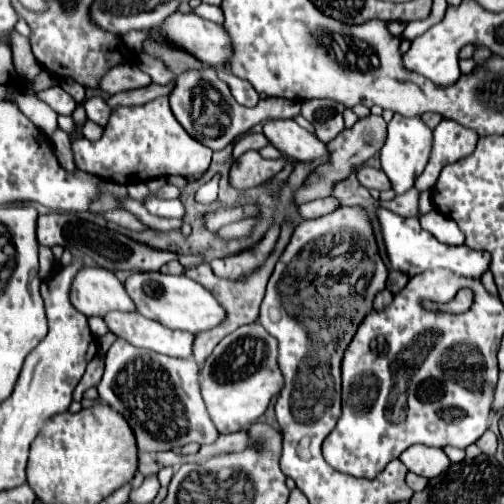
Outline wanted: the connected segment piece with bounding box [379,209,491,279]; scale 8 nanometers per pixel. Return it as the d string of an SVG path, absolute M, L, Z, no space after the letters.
M379 209L379 221L383 227L383 239L385 239L389 261L395 271L405 273L407 277L413 277L417 273L423 273L425 269L435 269L435 267L445 267L457 275L477 277L477 279L481 279L481 275L489 271L491 257L485 251L475 251L475 249L469 249L467 245L451 247L451 245L439 243L431 233L421 229L417 217L405 219L387 209Z

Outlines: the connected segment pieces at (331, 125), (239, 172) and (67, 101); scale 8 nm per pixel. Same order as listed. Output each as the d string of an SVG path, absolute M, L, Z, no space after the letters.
M311 99L303 101L301 115L313 125L315 137L323 143L335 139L343 129L343 105L329 99Z
M247 151L233 161L229 171L229 185L239 191L257 187L263 181L277 175L285 167L285 163L287 163L287 157L269 161L269 159L263 159L257 151Z
M51 87L51 89L45 89L39 93L39 99L43 99L45 103L49 103L49 107L55 111L55 113L61 113L61 115L71 115L73 109L75 109L75 101L73 97L63 91L61 87Z

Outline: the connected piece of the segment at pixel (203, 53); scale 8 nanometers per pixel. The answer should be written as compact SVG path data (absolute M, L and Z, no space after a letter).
M193 11L191 13L173 13L165 19L165 23L161 23L159 27L151 29L147 33L149 39L157 39L157 37L163 37L167 41L175 41L175 47L183 47L183 51L191 51L191 55L195 55L199 61L203 63L209 63L209 65L227 65L231 61L231 55L233 55L233 49L231 49L231 39L227 35L227 31L221 27L221 25L215 25L199 15L195 15Z

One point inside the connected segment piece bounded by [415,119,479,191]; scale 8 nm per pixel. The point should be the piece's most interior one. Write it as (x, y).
(452, 142)

